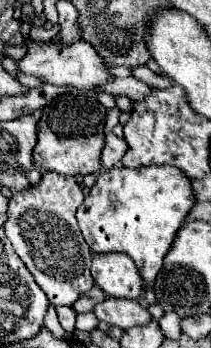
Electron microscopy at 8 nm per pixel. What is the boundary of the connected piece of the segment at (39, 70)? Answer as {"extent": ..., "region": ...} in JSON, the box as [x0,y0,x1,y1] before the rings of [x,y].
{"extent":[18,36,110,90],"region":[[[30,36],[24,40],[26,44],[26,54],[20,58],[18,64],[18,74],[30,74],[40,78],[42,82],[50,82],[56,86],[74,86],[80,90],[92,90],[94,86],[100,86],[110,78],[106,72],[106,62],[94,52],[94,48],[88,42],[78,42],[70,46],[58,46],[54,42],[38,42]]]}

